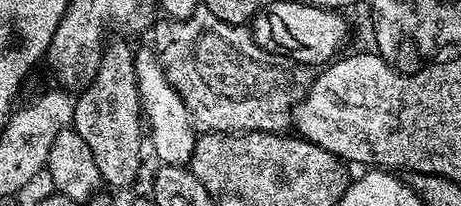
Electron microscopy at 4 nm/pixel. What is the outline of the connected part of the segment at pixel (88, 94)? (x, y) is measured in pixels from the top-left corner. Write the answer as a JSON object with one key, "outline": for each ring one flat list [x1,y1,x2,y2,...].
{"outline":[[122,55,103,58,94,80,77,96,72,127,92,151,106,185,122,189,135,181,140,171,142,141,144,145,140,119,141,90,133,62]]}

